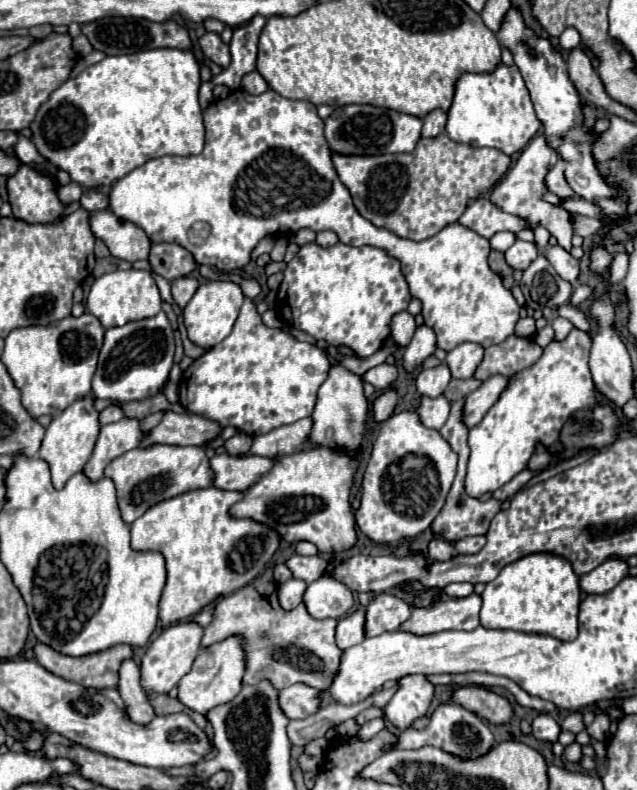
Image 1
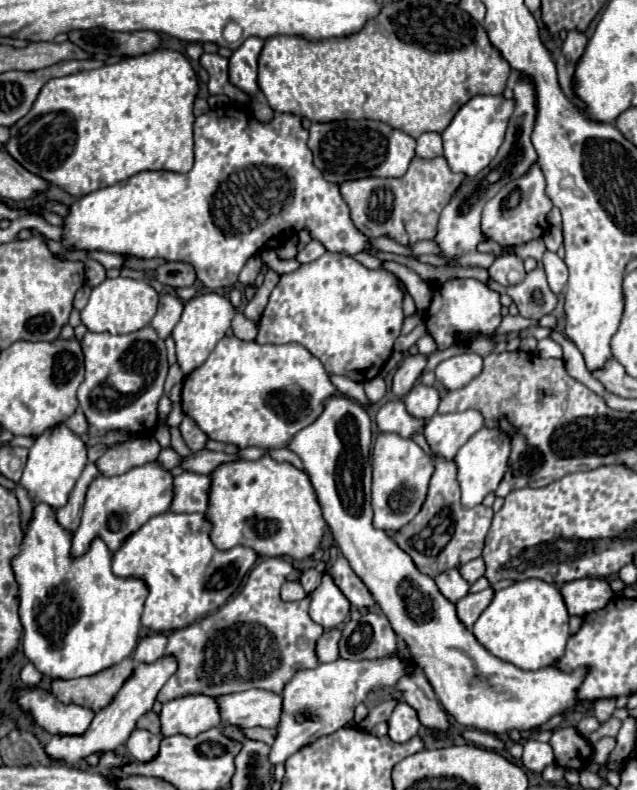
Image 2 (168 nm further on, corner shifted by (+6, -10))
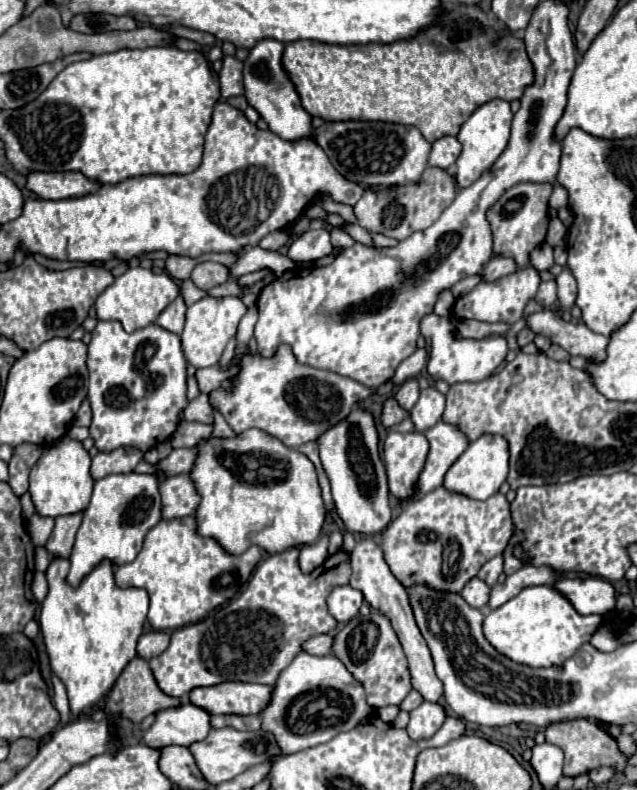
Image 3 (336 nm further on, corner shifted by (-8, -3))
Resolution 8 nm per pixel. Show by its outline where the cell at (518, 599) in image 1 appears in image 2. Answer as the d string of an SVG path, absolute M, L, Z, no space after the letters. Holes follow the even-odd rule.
M522 580L496 590L490 606L476 620L472 634L494 656L524 670L552 666L566 650L570 638L568 608L556 584L544 580Z

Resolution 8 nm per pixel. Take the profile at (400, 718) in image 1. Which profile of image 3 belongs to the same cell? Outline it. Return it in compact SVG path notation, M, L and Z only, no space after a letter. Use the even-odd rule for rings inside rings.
M424 701L420 707L416 707L410 713L410 723L408 723L408 735L412 739L426 739L432 737L440 727L442 721L446 719L446 711L440 703L430 703Z

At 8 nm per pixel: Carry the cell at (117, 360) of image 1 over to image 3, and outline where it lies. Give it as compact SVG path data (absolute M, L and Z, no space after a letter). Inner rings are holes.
M98 321L88 345L88 401L92 405L90 437L102 453L118 447L154 449L168 441L178 427L180 411L186 409L186 359L180 337L158 327L146 325L126 333L118 321Z

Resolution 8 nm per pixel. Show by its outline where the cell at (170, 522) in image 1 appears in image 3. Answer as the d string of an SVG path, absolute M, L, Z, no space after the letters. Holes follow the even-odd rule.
M190 515L190 517L182 517L182 519L172 519L172 521L162 519L156 527L152 527L148 531L148 535L144 537L144 545L142 545L142 551L138 553L138 557L132 563L116 567L114 579L116 579L116 585L122 589L138 587L148 593L148 597L150 597L148 623L154 631L168 631L168 629L174 631L174 629L186 627L190 623L198 623L214 607L230 601L240 591L240 587L248 581L250 573L254 571L254 567L258 565L260 559L262 559L262 551L256 545L252 545L246 553L234 557L234 555L228 555L214 539L196 535L196 519Z

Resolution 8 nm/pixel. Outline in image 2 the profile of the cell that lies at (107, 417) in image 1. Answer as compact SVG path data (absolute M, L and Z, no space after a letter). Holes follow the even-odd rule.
M76 410L74 416L70 416L70 418L66 420L66 424L68 424L68 428L70 428L72 432L76 432L78 436L88 436L88 432L90 432L88 420L86 420L86 416L84 416L80 410Z

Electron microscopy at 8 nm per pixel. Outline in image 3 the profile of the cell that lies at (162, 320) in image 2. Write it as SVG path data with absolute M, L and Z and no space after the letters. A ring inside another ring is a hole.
M178 297L176 301L172 301L160 315L158 319L154 321L158 327L166 329L166 331L172 331L176 335L182 333L184 329L184 319L186 319L186 303L182 297Z

